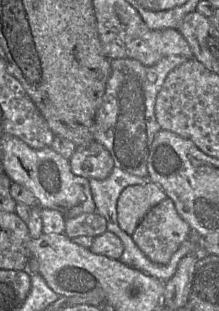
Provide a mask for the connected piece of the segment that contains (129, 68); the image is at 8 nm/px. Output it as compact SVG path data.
M167 56L153 66L145 66L138 60L130 58L110 60L111 74L93 126L95 140L108 150L114 161L114 168L106 179L88 179L96 205L96 212L106 219L107 230L117 235L124 245L124 251L119 260L123 264L142 271L162 282L166 282L173 277L179 262L186 255L202 253L198 250L196 238L192 239L191 244L180 245L167 264L155 264L138 248L132 236L123 231L119 226L117 203L120 194L126 187L145 184L149 181L147 179L147 163L150 146L155 134L161 129L155 116L157 94L167 75L186 60L187 58L183 56Z

